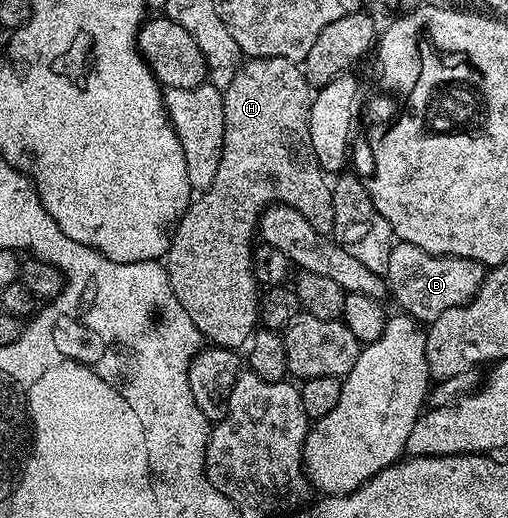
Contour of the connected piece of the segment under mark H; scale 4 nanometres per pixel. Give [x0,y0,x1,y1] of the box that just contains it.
[164,58,334,348]

